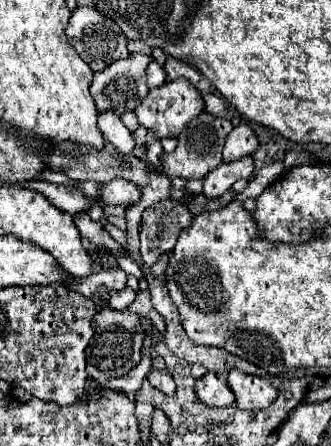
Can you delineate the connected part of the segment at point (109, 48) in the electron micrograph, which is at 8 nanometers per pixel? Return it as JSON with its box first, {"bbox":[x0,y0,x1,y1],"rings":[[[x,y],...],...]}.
{"bbox":[65,7,129,71],"rings":[[[77,7],[71,15],[71,19],[69,19],[69,25],[67,25],[65,33],[67,33],[71,45],[75,47],[75,51],[79,53],[79,57],[83,61],[87,61],[93,71],[103,71],[113,61],[129,57],[129,51],[125,47],[127,37],[119,29],[119,25],[113,19],[109,19],[107,15],[103,15],[101,11],[97,11],[95,7],[93,9],[91,7]]]}

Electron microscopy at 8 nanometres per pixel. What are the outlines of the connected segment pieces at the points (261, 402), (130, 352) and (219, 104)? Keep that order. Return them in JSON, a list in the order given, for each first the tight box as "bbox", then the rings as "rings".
[{"bbox":[227,371,277,411],"rings":[[[229,371],[227,385],[235,395],[235,405],[239,409],[261,411],[277,399],[277,391],[267,379],[245,375],[241,371]]]},{"bbox":[85,309,145,383],"rings":[[[101,309],[95,313],[93,321],[93,337],[85,349],[87,355],[87,375],[97,383],[107,383],[113,377],[123,377],[141,361],[141,345],[145,331],[141,327],[139,315],[131,311],[113,311]]]},{"bbox":[203,93,229,117],"rings":[[[207,93],[207,95],[203,95],[203,101],[205,101],[205,109],[211,115],[215,115],[215,117],[229,117],[229,109],[227,109],[225,101],[219,95]]]}]

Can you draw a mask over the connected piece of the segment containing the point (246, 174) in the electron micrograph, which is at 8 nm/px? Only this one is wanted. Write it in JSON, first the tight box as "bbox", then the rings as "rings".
{"bbox":[203,155,253,199],"rings":[[[245,155],[243,159],[239,161],[233,161],[233,163],[223,163],[219,167],[215,167],[215,171],[211,171],[203,185],[205,185],[205,195],[215,199],[219,195],[223,195],[225,191],[231,189],[231,185],[239,179],[249,179],[253,175],[253,157],[251,155]]]}

